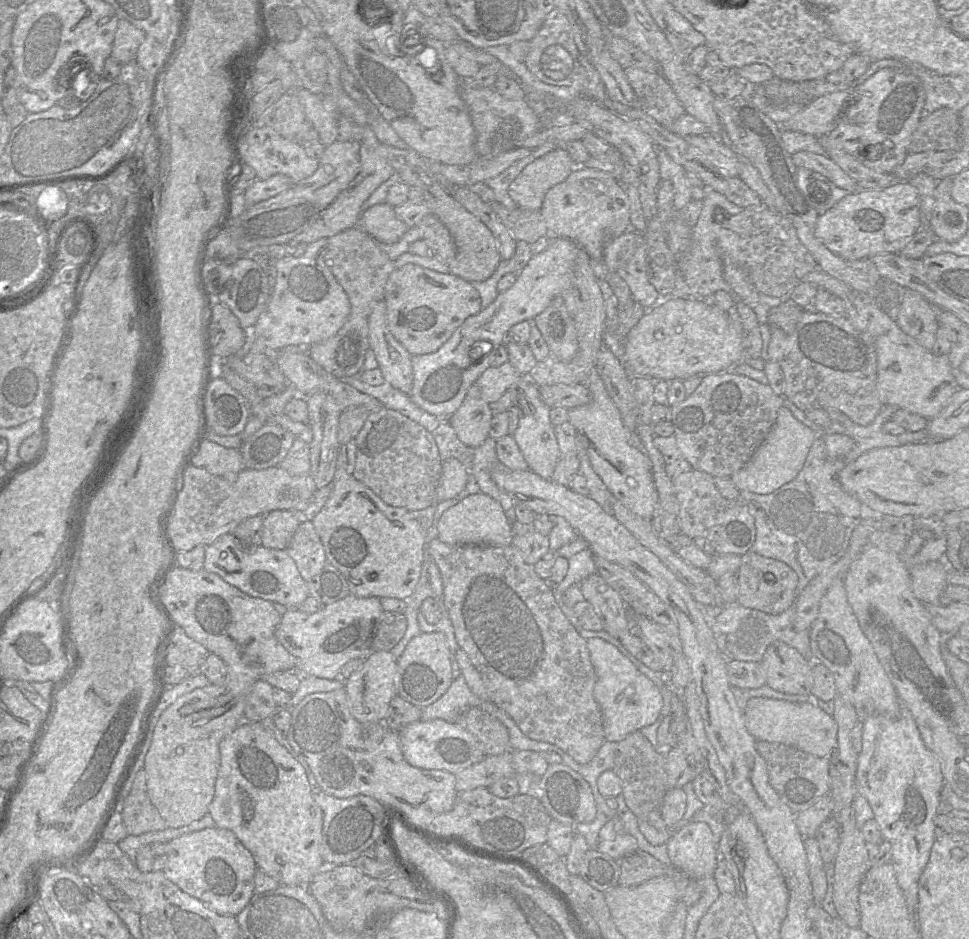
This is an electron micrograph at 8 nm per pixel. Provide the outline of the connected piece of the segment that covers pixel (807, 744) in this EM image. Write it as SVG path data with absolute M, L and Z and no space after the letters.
M764 697L750 698L743 710L746 727L755 740L793 746L817 757L829 757L837 744L837 723L810 702L790 702Z

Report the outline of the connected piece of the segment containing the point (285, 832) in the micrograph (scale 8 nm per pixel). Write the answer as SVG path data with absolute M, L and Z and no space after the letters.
M244 721L219 743L220 765L208 813L216 827L232 831L251 852L258 869L281 885L307 886L325 867L320 854L323 812L317 805L303 766L261 722Z

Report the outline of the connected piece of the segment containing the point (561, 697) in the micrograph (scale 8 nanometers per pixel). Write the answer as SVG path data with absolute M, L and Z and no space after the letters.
M439 538L431 540L428 544L428 553L439 568L443 595L441 602L446 609L454 628L456 642L464 650L474 667L480 673L487 689L488 700L501 708L527 737L554 744L569 754L581 764L590 762L597 754L605 739L601 709L594 698L594 685L596 681L595 669L590 659L587 639L584 639L570 623L558 606L551 584L541 579L534 566L527 563L521 551L514 545L489 546L481 544L449 545Z

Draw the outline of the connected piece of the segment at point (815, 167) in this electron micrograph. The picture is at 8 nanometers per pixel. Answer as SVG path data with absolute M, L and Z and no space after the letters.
M798 151L792 154L792 160L798 167L806 168L822 174L846 192L858 190L855 180L846 174L826 154Z

